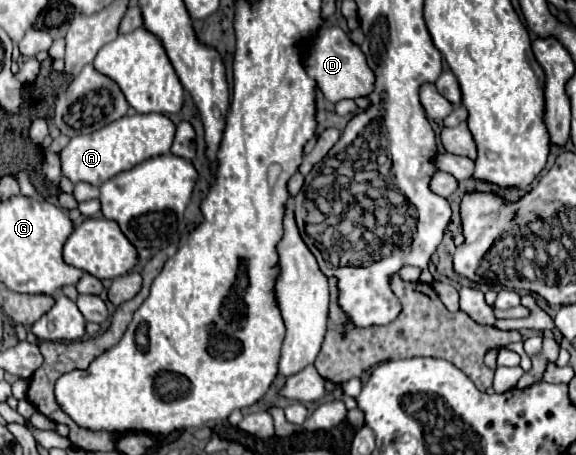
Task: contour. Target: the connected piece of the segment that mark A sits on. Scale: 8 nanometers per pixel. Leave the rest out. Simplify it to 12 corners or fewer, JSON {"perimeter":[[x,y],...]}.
{"perimeter":[[165,114],[123,116],[71,138],[61,172],[101,186],[167,154]]}

